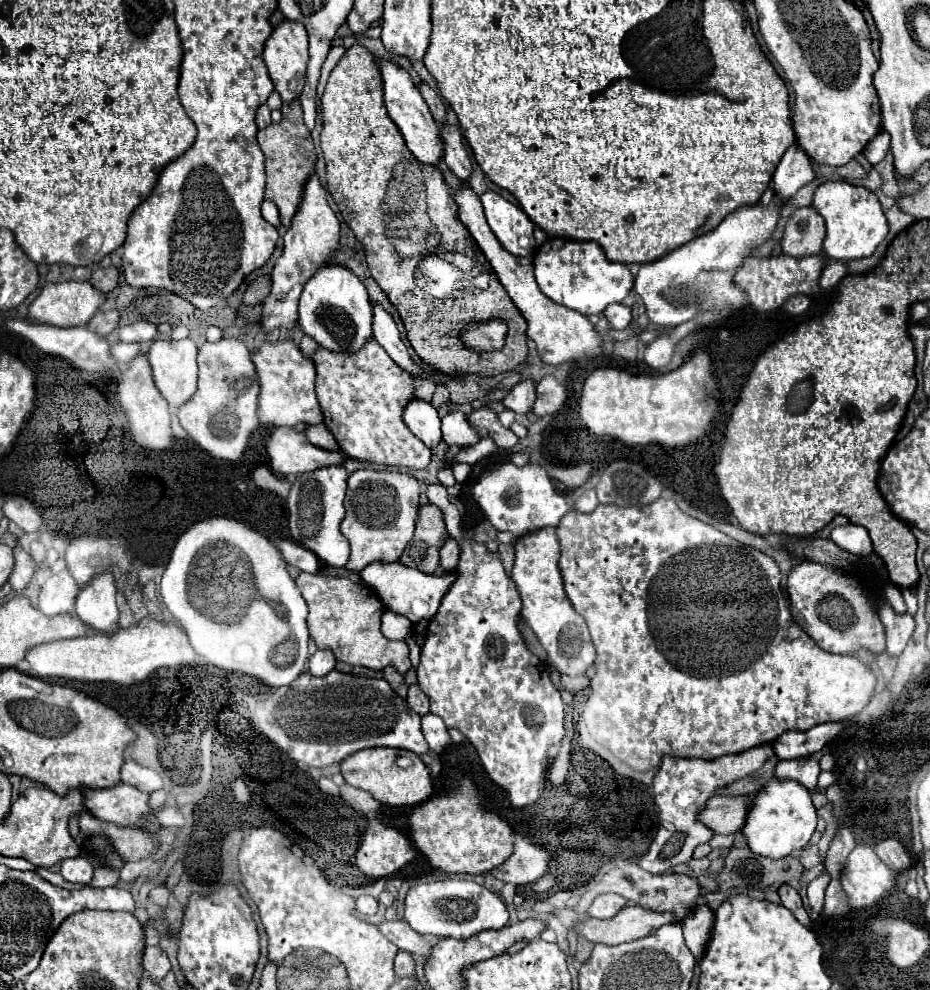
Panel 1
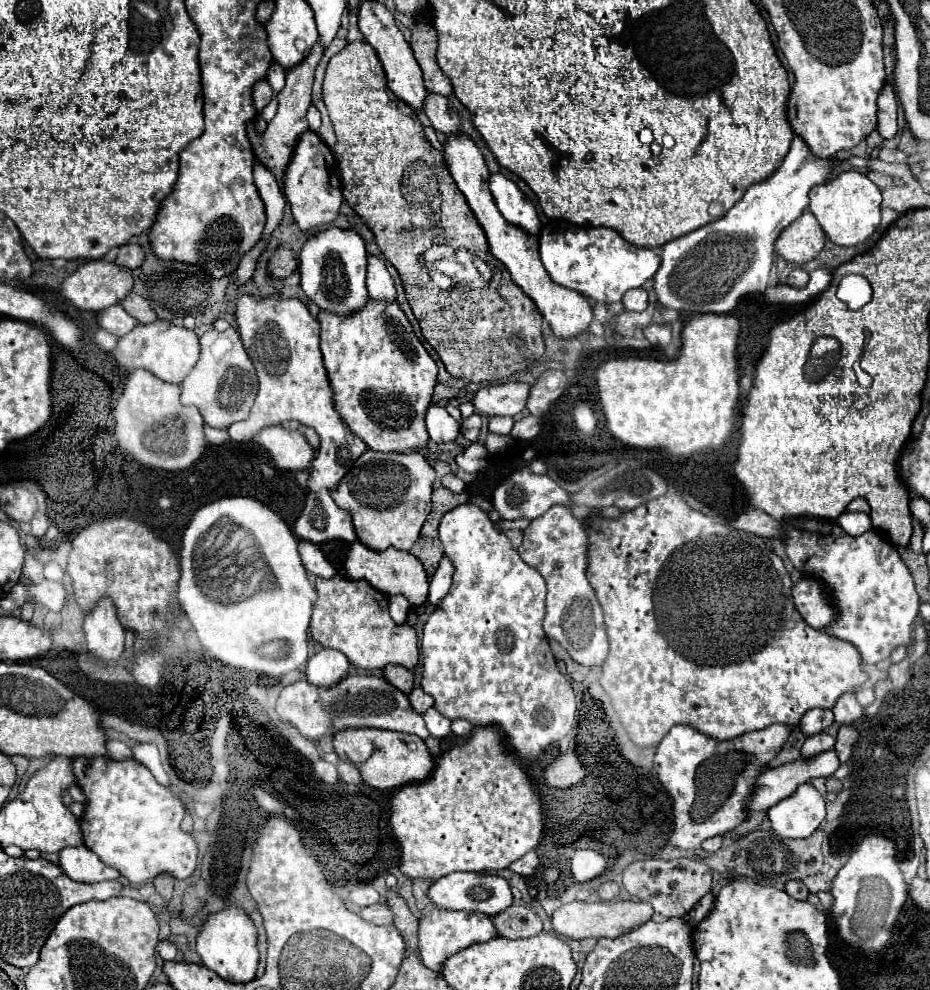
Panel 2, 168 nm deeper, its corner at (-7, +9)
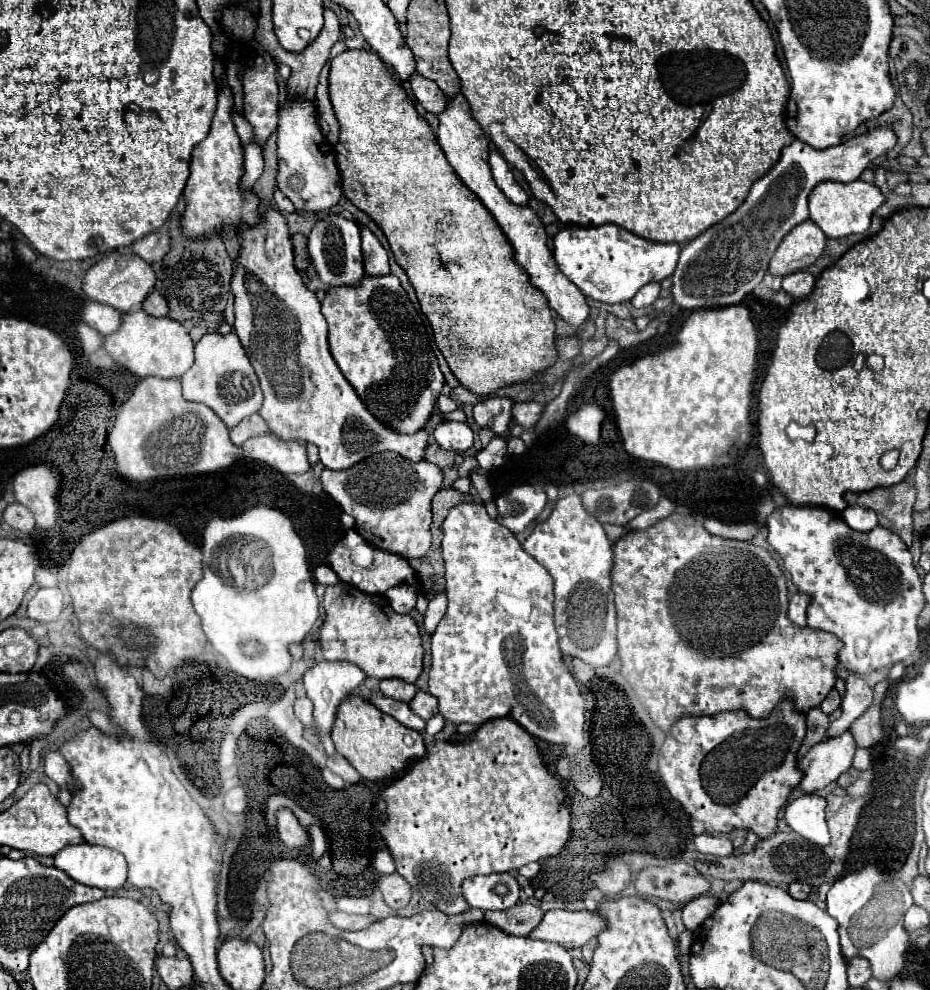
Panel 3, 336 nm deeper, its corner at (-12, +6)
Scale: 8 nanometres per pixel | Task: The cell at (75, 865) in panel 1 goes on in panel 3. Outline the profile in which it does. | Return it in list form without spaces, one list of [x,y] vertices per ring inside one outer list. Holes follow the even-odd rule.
[[[88,842],[64,846],[54,856],[54,866],[72,880],[100,890],[122,890],[128,880],[128,866],[122,854]]]

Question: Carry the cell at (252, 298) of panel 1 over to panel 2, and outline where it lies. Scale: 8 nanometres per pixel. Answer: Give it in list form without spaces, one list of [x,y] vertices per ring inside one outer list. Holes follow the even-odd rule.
[[[279,247],[267,263],[267,273],[273,279],[287,279],[295,269],[297,269],[297,265],[293,259],[293,253],[285,247]],[[291,263],[293,263],[293,269],[291,269]]]

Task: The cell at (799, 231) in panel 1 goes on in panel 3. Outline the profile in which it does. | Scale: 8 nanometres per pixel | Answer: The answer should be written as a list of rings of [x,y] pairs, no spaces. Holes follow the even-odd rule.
[[[806,220],[798,224],[786,238],[780,242],[774,258],[770,260],[768,272],[772,276],[788,276],[792,272],[804,270],[814,264],[826,248],[826,236],[814,222]]]

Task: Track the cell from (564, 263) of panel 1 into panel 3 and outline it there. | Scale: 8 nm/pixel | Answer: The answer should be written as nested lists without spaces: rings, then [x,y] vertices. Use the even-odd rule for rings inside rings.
[[[616,224],[602,226],[568,226],[554,238],[554,258],[560,270],[574,282],[584,296],[602,302],[630,302],[634,294],[648,282],[662,282],[672,276],[678,264],[682,244],[652,242],[632,234],[630,230]]]

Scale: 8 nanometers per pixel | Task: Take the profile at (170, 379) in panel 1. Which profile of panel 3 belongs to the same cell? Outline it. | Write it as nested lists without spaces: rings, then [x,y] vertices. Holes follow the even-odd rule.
[[[144,310],[122,314],[122,326],[114,334],[104,336],[104,348],[118,364],[140,378],[180,378],[194,362],[194,342],[186,328],[168,316],[156,318]]]

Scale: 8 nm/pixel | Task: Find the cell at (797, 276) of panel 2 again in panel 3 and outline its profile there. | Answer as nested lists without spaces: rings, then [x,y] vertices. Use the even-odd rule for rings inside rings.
[[[806,270],[802,272],[794,272],[790,276],[784,276],[782,280],[782,290],[786,294],[790,294],[794,300],[808,296],[814,290],[814,276]]]

